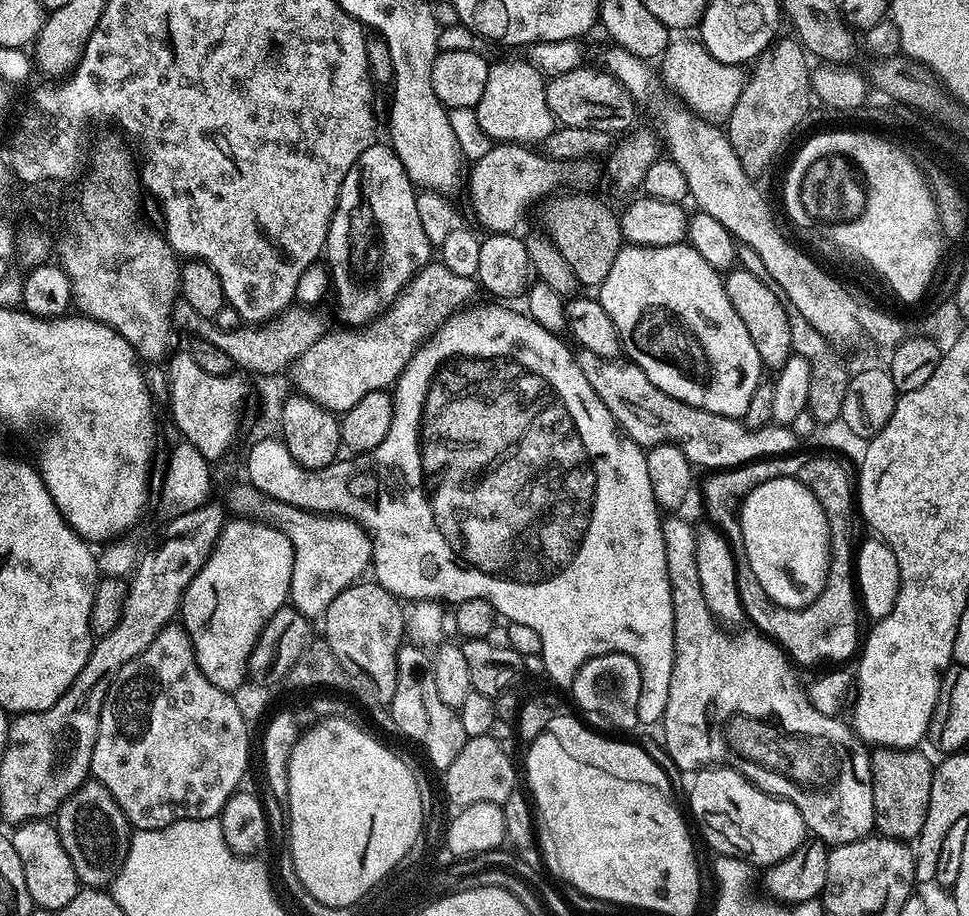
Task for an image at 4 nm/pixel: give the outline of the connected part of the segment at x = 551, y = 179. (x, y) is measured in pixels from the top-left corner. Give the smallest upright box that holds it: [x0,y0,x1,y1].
[466,143,602,233]

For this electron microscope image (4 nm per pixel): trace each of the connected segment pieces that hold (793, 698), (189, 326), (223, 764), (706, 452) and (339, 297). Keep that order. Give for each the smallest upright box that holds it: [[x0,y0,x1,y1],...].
[[660,514,876,846],[172,298,326,375],[91,622,249,829],[575,348,798,470],[323,142,434,326]]

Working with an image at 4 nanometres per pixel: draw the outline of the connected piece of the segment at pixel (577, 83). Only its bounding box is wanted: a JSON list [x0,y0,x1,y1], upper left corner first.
[544,66,638,134]

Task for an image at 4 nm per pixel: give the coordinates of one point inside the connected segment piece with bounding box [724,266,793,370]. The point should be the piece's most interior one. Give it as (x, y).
(762, 311)

